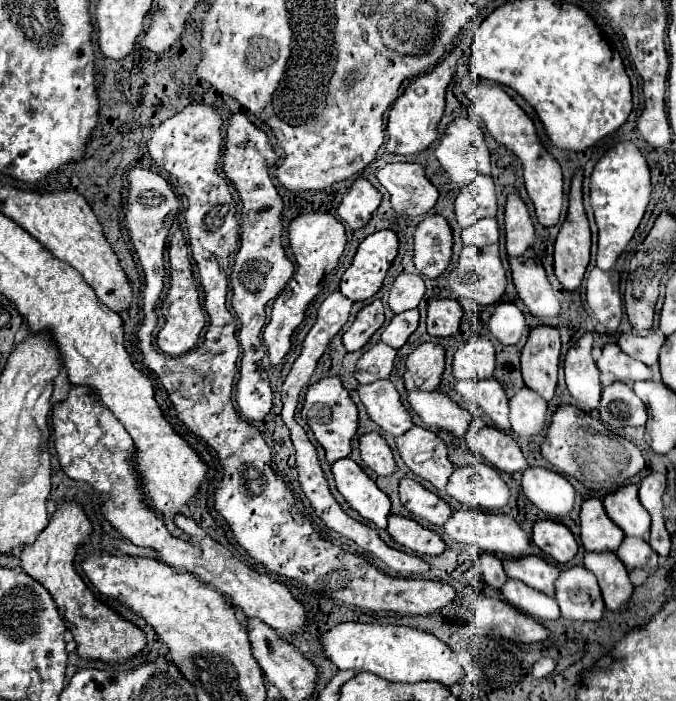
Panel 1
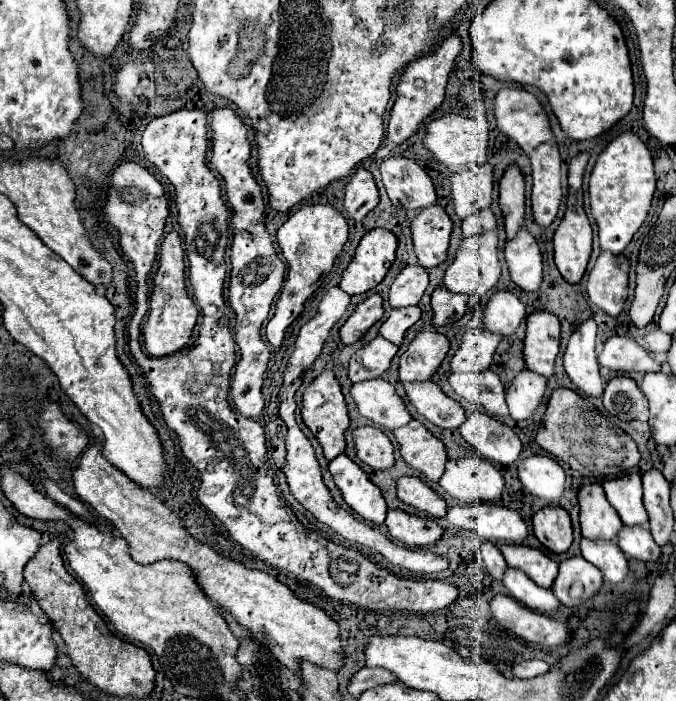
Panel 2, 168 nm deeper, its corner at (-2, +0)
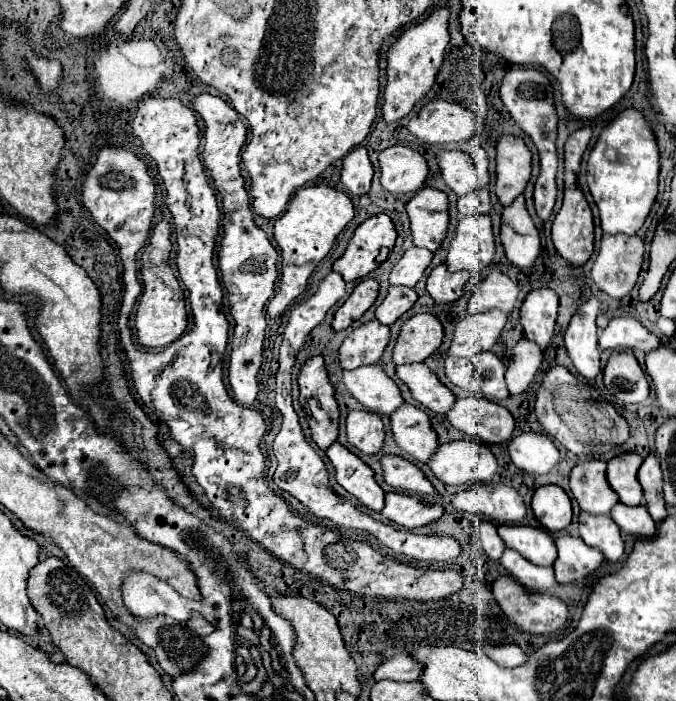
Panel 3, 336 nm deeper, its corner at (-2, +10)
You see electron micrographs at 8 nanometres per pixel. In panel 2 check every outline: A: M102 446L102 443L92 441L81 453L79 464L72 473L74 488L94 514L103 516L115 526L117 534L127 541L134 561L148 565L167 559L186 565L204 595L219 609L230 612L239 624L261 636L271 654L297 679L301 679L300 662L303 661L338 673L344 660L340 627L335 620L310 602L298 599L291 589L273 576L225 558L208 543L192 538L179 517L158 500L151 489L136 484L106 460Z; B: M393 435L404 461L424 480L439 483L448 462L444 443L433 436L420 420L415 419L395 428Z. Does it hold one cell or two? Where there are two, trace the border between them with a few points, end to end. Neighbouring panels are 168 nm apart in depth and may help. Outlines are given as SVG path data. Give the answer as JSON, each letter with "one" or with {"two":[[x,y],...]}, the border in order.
{"A":"one","B":"one"}

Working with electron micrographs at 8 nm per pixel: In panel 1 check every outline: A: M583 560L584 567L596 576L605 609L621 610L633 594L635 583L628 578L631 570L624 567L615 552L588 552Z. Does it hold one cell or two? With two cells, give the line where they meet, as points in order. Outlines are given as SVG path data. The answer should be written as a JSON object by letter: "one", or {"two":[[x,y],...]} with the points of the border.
{"A":"one"}

